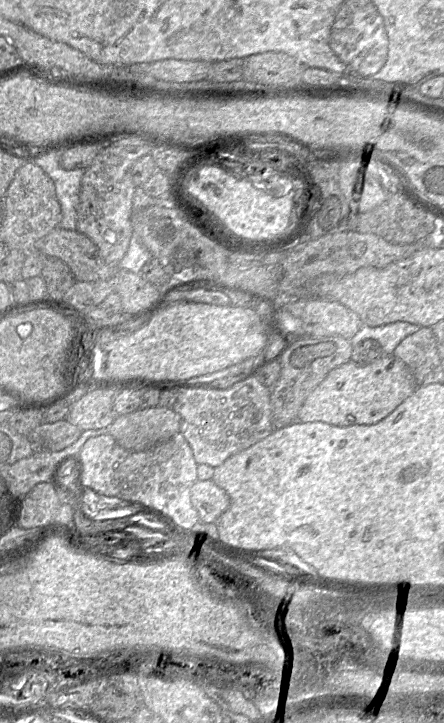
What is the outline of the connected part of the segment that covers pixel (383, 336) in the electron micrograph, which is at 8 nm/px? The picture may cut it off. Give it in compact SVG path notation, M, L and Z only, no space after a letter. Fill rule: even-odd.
M394 322L376 327L363 326L349 341L354 346L365 340L374 340L384 355L391 355L404 338L420 328L408 322Z

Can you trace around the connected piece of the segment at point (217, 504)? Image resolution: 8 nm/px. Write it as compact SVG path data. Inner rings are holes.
M212 479L197 480L191 488L191 502L201 522L214 523L228 509L230 498Z

